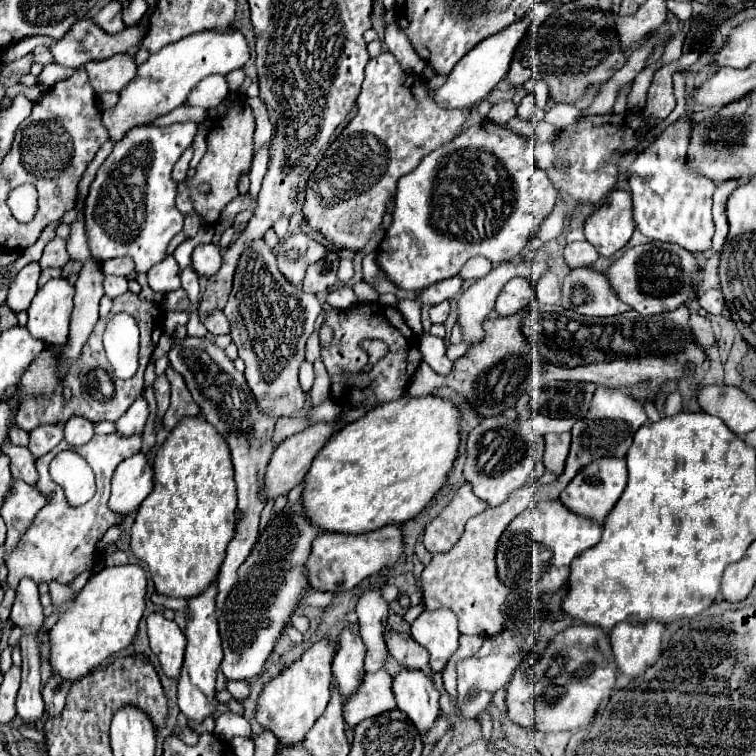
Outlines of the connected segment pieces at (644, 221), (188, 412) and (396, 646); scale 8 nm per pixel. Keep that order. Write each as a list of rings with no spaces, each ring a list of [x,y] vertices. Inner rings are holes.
[[[682,116],[678,122],[670,124],[666,132],[656,140],[656,146],[660,146],[660,178],[642,178],[638,174],[630,176],[632,186],[632,200],[634,200],[634,220],[638,230],[648,236],[650,240],[662,240],[676,246],[682,246],[688,252],[704,252],[712,246],[714,236],[714,222],[712,222],[712,194],[716,186],[702,178],[700,174],[694,174],[690,168],[686,168],[686,146],[690,136],[692,120]]]
[[[172,366],[166,368],[166,376],[168,376],[168,382],[170,382],[172,400],[170,400],[170,416],[164,416],[162,422],[164,422],[164,426],[168,430],[172,430],[180,422],[180,418],[184,418],[184,416],[198,416],[200,410],[194,404],[188,388],[184,384],[184,378]]]
[[[388,630],[384,642],[386,642],[388,652],[400,662],[400,666],[430,670],[428,668],[428,652],[420,644],[416,644],[410,634]]]

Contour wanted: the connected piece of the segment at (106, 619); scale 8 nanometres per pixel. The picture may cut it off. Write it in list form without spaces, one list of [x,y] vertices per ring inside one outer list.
[[[138,564],[106,566],[96,572],[50,630],[52,674],[74,682],[90,674],[112,654],[124,650],[134,640],[138,622],[144,614],[146,586],[146,572]]]

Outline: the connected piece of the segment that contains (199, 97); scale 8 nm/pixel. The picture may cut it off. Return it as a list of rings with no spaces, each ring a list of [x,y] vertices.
[[[210,76],[198,82],[198,86],[188,96],[188,106],[198,106],[204,110],[216,108],[230,94],[224,76]]]

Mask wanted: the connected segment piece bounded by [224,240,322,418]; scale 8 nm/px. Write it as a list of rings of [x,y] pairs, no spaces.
[[[264,240],[248,244],[238,260],[234,288],[224,308],[232,326],[232,342],[244,360],[246,382],[262,410],[270,418],[294,416],[306,406],[306,392],[298,382],[298,366],[304,362],[304,346],[314,330],[314,322],[322,304],[314,294],[306,294],[300,286],[290,286],[276,268],[276,256]]]

